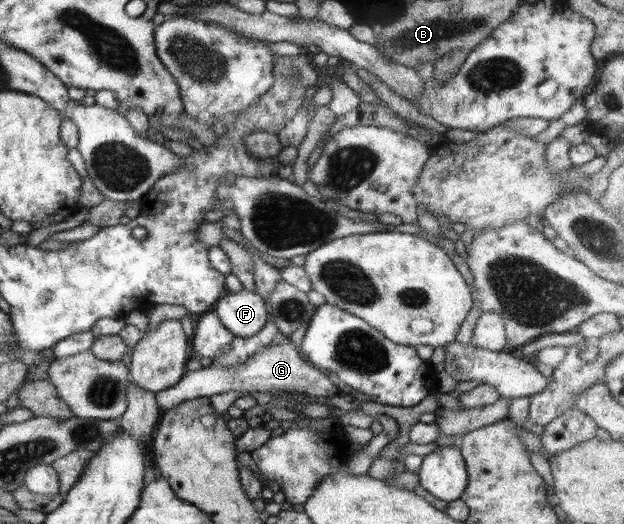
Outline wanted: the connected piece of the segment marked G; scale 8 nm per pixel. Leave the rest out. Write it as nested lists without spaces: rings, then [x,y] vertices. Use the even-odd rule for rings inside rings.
[[[286,334],[283,341],[271,343],[254,353],[242,365],[238,367],[217,367],[206,363],[203,368],[186,372],[180,382],[170,388],[155,394],[156,403],[160,411],[173,409],[186,401],[197,398],[210,398],[212,395],[228,393],[228,391],[242,391],[244,393],[260,392],[274,393],[274,391],[290,391],[290,393],[302,393],[314,397],[334,396],[340,393],[329,376],[308,364],[300,358],[300,353],[291,340],[290,334]]]

